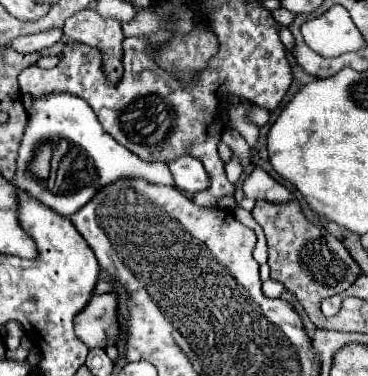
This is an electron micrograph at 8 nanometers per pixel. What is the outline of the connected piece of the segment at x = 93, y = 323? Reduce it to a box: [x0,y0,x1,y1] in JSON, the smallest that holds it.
[75,294,119,346]

